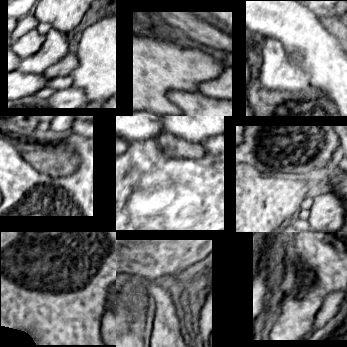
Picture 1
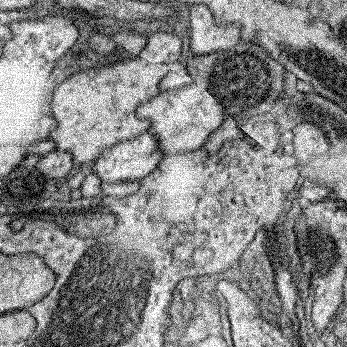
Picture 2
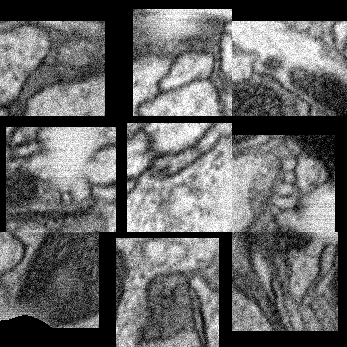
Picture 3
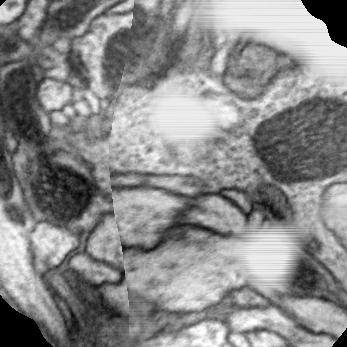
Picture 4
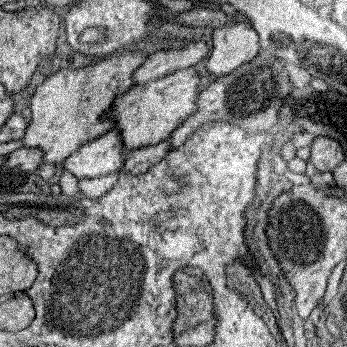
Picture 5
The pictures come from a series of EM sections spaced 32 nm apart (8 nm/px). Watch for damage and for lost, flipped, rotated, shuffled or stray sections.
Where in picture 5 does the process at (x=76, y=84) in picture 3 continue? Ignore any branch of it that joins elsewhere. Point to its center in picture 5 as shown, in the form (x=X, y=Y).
(x=69, y=110)

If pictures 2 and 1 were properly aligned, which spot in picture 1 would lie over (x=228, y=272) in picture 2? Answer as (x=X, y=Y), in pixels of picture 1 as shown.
(x=166, y=282)

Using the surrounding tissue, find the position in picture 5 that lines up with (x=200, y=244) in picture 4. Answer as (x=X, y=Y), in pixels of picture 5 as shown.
(x=90, y=124)

